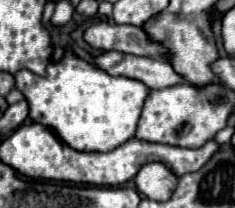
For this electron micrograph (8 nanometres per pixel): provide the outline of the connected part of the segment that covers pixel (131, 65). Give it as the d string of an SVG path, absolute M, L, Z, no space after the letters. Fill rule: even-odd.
M119 51L103 53L95 59L95 63L107 71L109 75L123 75L131 79L143 81L149 89L165 89L183 83L181 75L177 75L169 61L159 61L151 57L137 57Z

